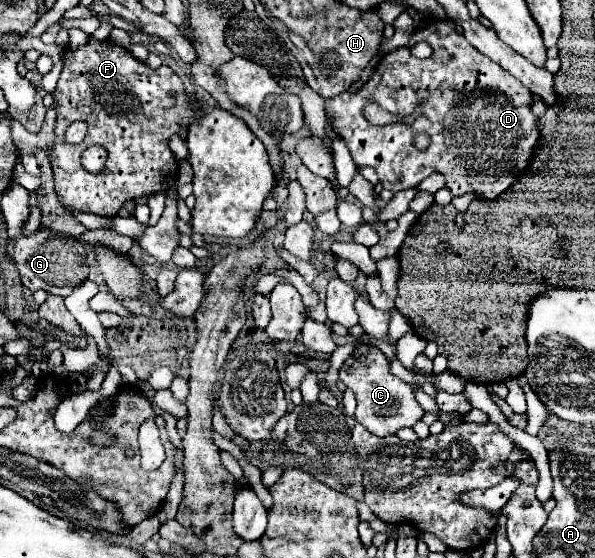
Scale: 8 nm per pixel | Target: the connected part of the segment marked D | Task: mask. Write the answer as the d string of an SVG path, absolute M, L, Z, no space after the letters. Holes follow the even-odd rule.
M433 20L425 28L413 32L409 44L413 46L417 42L427 42L433 48L433 54L421 60L411 54L409 46L385 54L379 60L377 70L361 90L343 92L341 96L335 96L333 100L325 102L327 118L333 122L333 128L339 134L339 138L343 138L349 146L353 162L357 166L371 166L377 172L385 190L409 190L433 172L441 172L445 176L445 188L451 190L451 196L471 192L479 200L495 200L513 186L519 174L523 174L529 168L533 160L533 150L539 144L541 134L537 128L537 116L531 114L533 94L515 76L505 72L497 62L489 60L487 56L481 56L481 52L477 52L465 40L465 36L459 36L455 32L455 26L447 20ZM365 102L377 102L381 108L395 114L413 114L417 108L421 112L411 126L373 126L363 118ZM415 132L425 132L431 136L431 146L427 150L421 152L413 146Z

